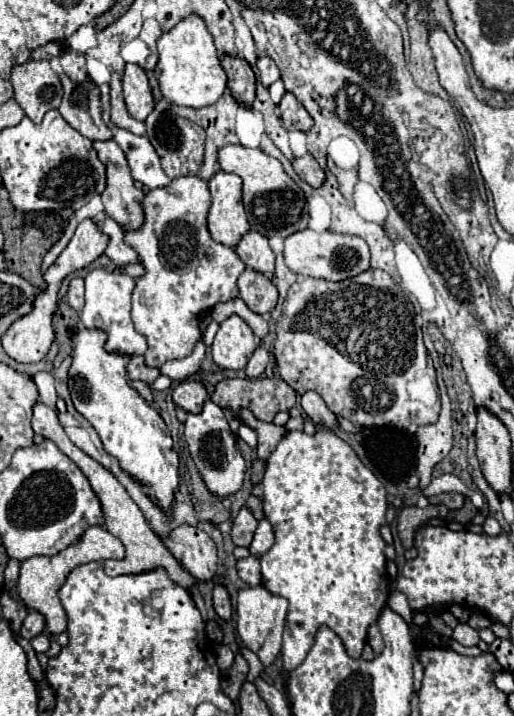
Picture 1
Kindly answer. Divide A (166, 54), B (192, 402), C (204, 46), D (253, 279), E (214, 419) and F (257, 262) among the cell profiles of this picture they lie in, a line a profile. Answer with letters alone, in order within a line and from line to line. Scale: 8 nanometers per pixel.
A C
B
D
E
F

